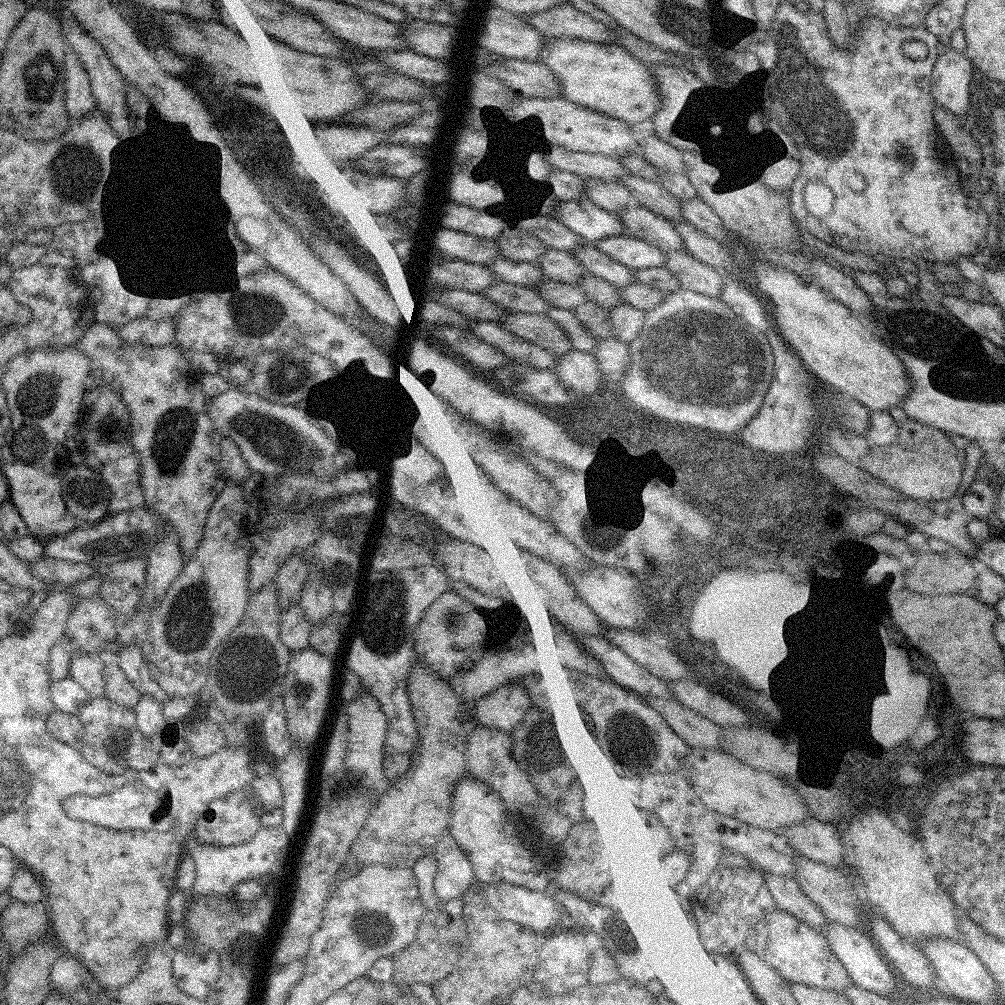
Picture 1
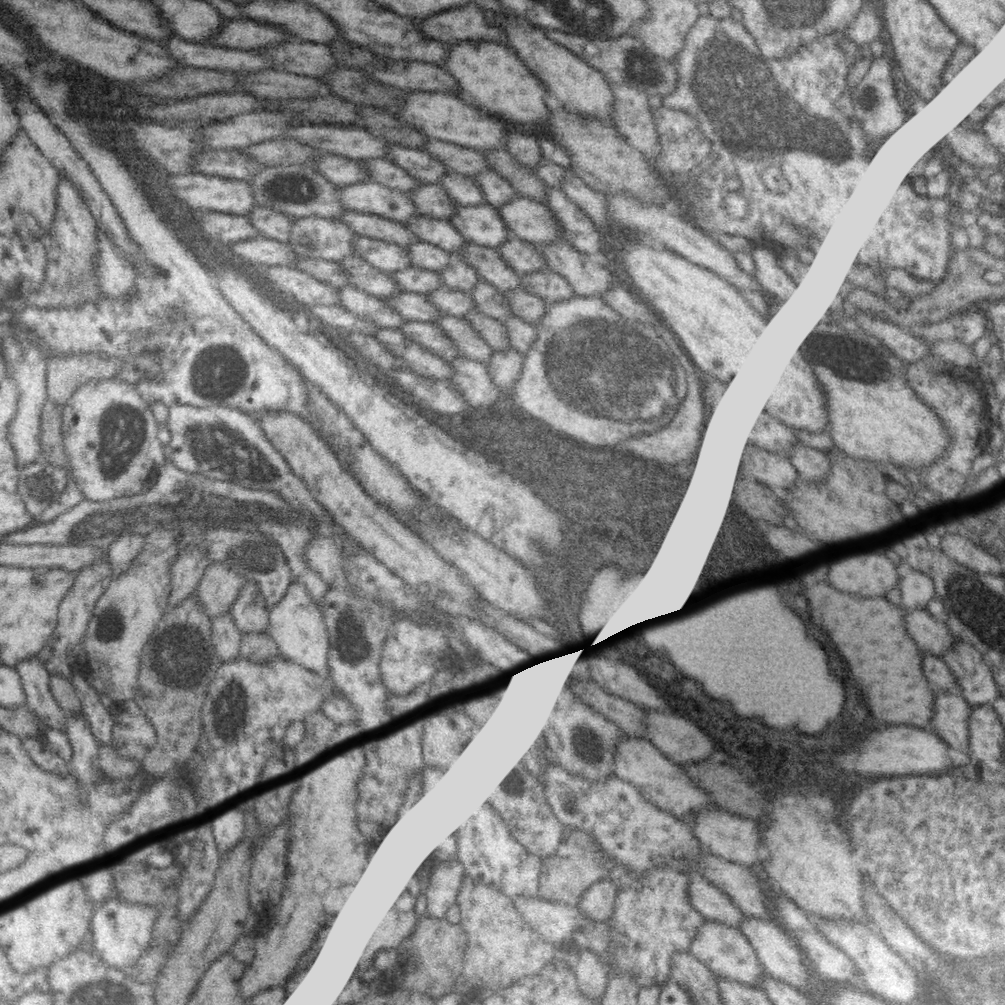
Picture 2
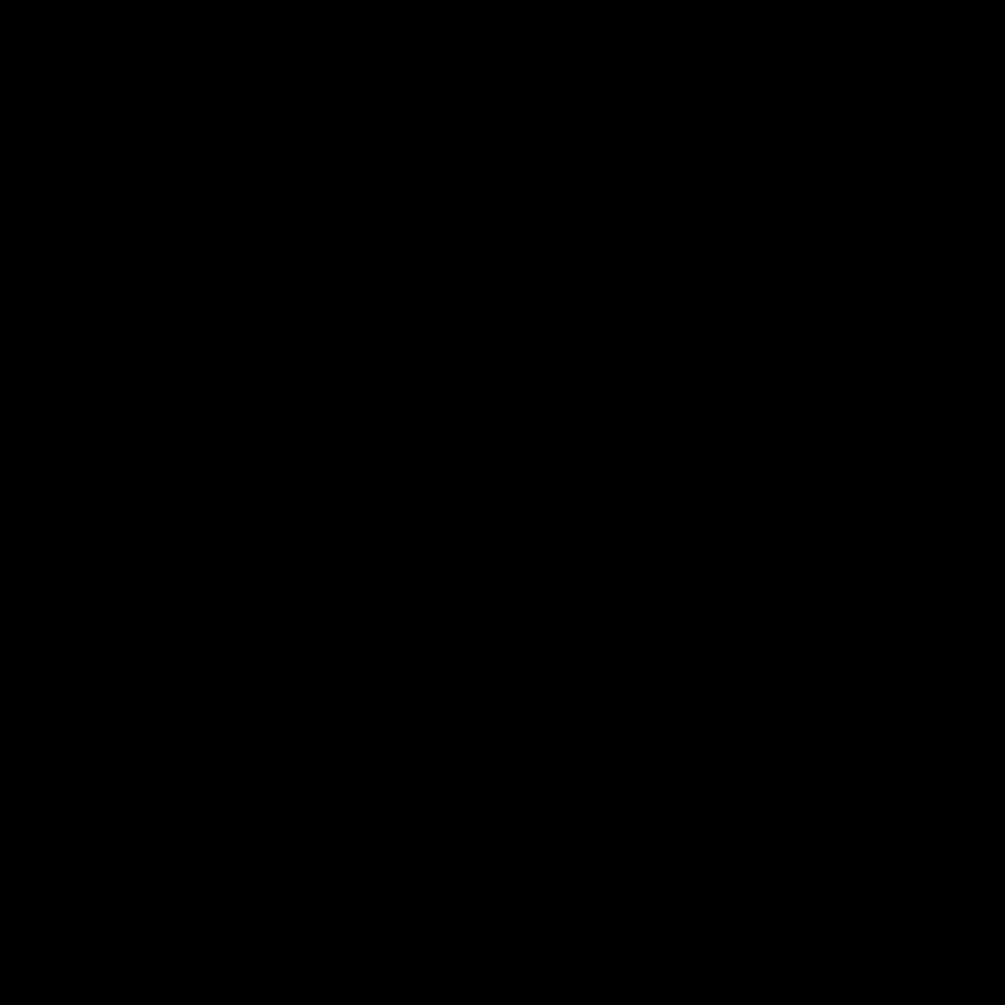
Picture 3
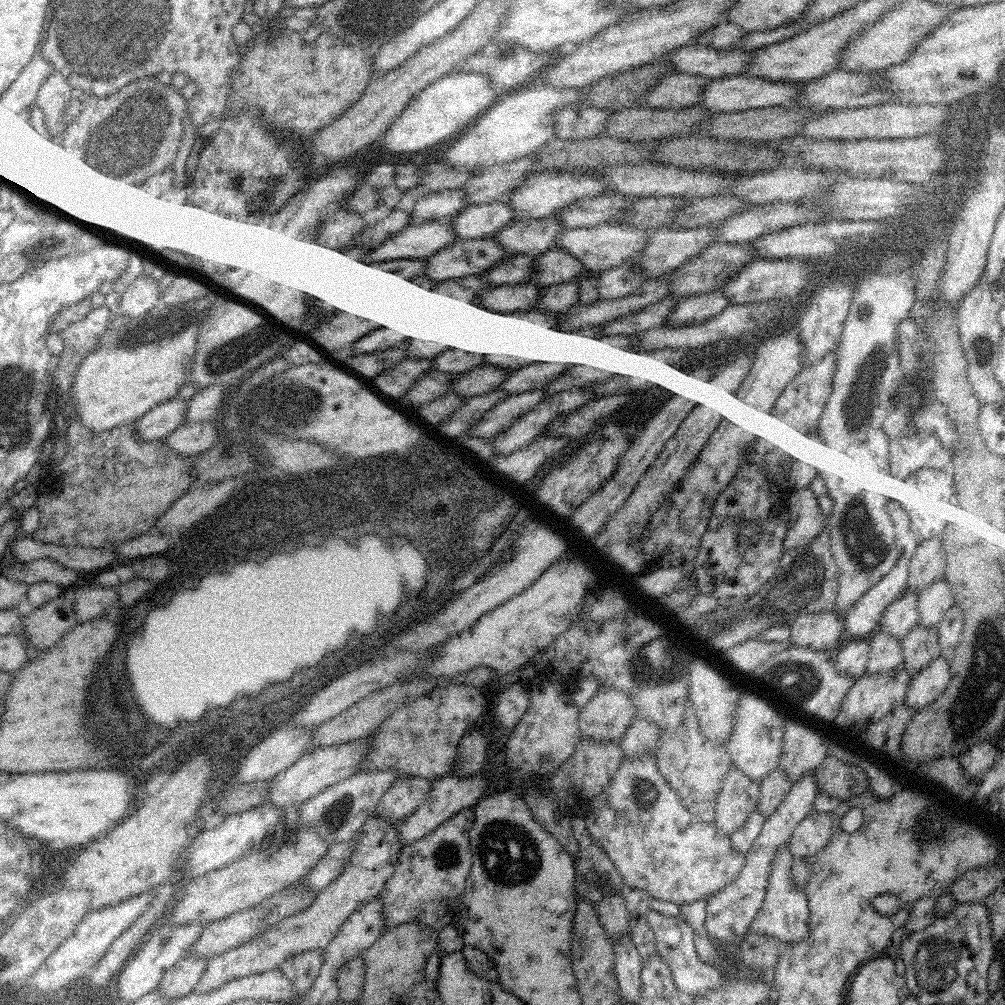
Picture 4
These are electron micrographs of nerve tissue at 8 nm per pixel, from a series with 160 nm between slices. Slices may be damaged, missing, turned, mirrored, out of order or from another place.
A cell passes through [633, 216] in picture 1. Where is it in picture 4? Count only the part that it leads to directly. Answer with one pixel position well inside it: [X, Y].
[420, 241]

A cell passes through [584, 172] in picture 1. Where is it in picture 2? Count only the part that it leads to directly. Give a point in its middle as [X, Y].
[459, 159]

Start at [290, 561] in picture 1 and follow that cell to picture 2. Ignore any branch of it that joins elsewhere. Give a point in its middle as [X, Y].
[217, 587]

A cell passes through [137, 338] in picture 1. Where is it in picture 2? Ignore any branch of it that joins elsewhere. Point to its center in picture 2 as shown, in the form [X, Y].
[63, 374]

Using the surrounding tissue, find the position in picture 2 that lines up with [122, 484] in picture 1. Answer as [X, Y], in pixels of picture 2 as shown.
[73, 478]

